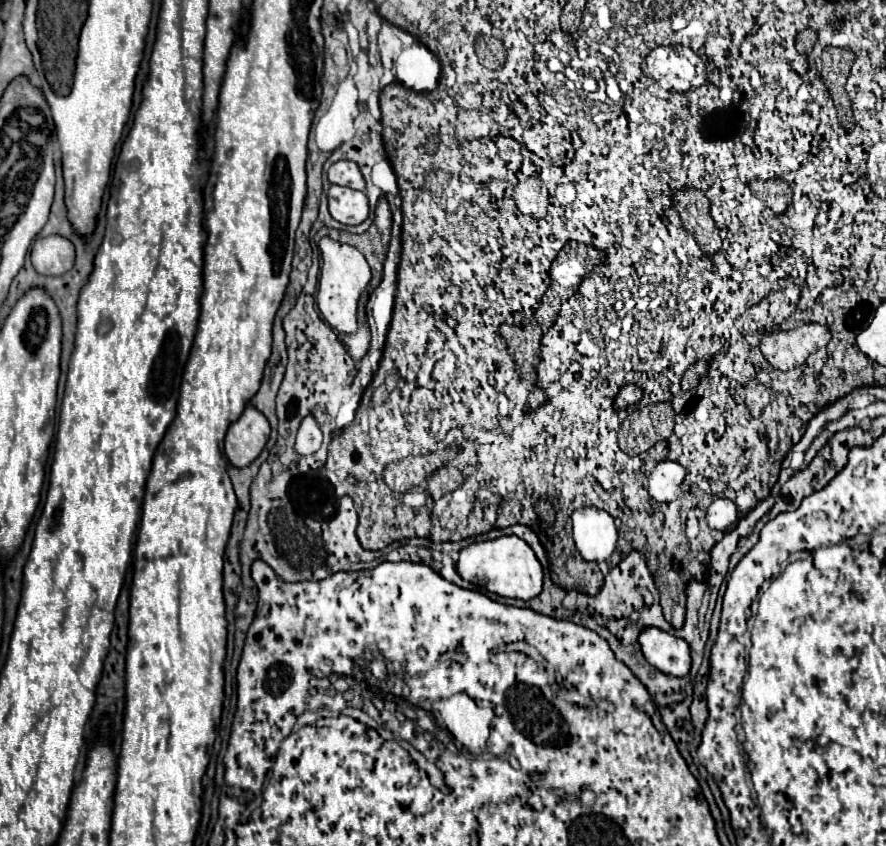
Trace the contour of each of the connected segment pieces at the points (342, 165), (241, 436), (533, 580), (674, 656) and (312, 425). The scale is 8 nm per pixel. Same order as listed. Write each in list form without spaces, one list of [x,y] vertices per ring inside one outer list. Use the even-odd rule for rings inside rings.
[[[339,160],[339,162],[331,164],[327,176],[329,176],[331,184],[355,188],[355,190],[365,190],[365,178],[363,178],[359,166],[351,160]]]
[[[247,406],[237,422],[233,422],[225,436],[225,454],[235,468],[249,466],[265,448],[269,440],[269,422],[253,406]]]
[[[499,536],[495,540],[475,542],[463,548],[457,562],[457,570],[471,584],[507,598],[531,600],[543,590],[543,566],[531,546],[519,536]]]
[[[647,628],[639,636],[643,656],[651,666],[669,676],[687,676],[691,670],[691,650],[683,638],[659,628]]]
[[[313,414],[305,416],[305,420],[301,422],[299,432],[297,432],[295,450],[297,450],[301,456],[313,454],[313,452],[319,450],[321,440],[323,440],[323,434],[321,434],[321,430],[319,430],[319,424],[317,424],[315,416],[313,416]]]

